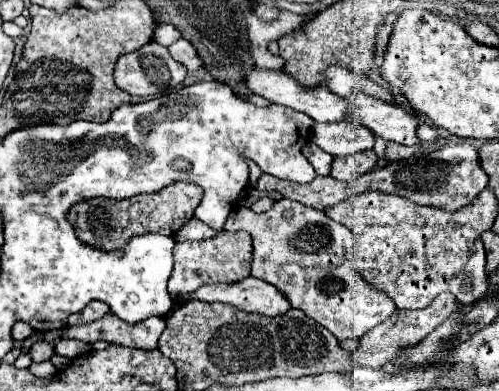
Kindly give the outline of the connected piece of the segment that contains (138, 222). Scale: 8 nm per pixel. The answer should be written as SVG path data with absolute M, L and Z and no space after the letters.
M171 183L163 191L155 191L149 195L135 195L131 199L113 201L113 199L91 199L89 203L75 205L67 219L75 227L77 237L95 247L103 249L119 249L123 247L133 235L145 235L145 233L163 233L163 235L175 235L189 219L193 219L193 211L197 203L203 197L203 189L199 185L189 183Z

